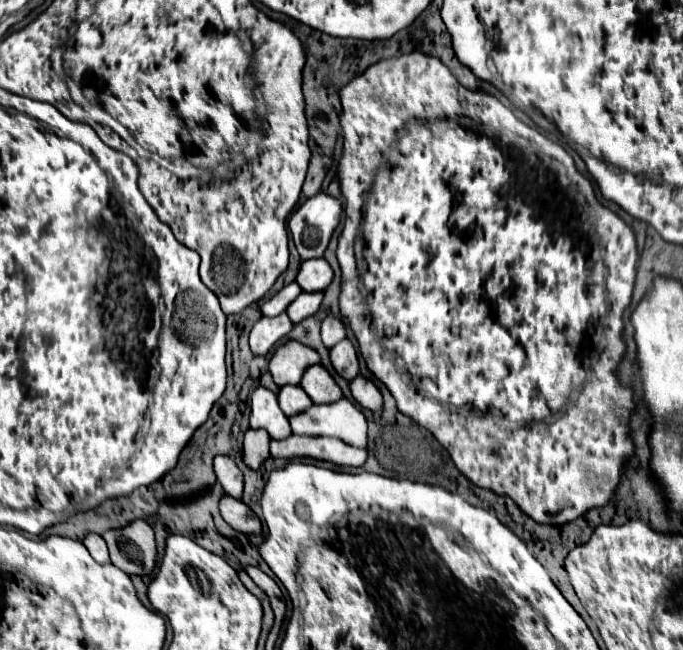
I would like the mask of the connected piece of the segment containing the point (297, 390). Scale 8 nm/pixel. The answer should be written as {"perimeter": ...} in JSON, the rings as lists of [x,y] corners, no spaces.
{"perimeter":[[[285,385],[279,393],[277,393],[277,401],[281,411],[287,417],[297,415],[299,411],[305,411],[307,407],[311,407],[311,399],[307,399],[307,393],[303,393],[303,389],[299,385]]]}

